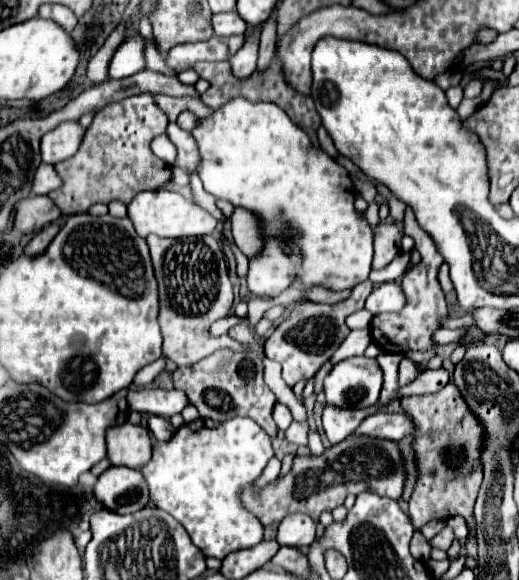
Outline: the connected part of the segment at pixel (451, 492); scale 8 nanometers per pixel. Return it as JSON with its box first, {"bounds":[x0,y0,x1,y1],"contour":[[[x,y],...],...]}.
{"bounds":[401,383,483,531],"contour":[[[448,383],[433,395],[405,397],[401,401],[403,411],[409,413],[417,425],[415,451],[419,465],[419,481],[409,501],[409,517],[419,531],[431,519],[449,519],[461,515],[467,519],[471,531],[475,531],[473,503],[483,481],[483,469],[479,461],[479,445],[483,427],[475,421],[475,415],[467,409],[463,397],[453,383]]]}

